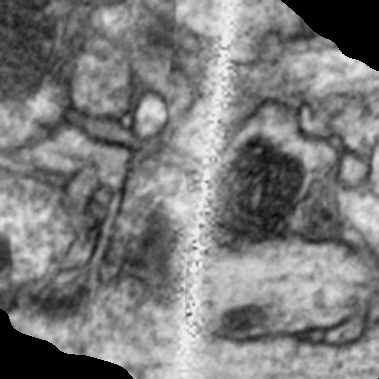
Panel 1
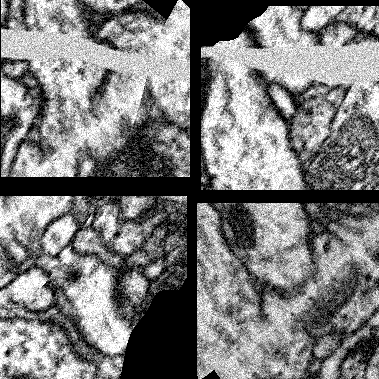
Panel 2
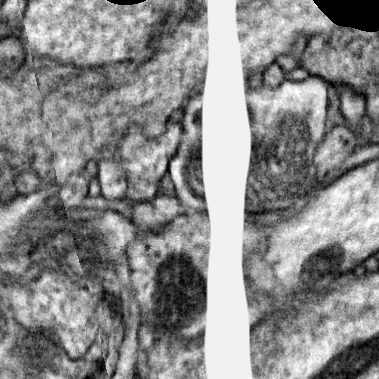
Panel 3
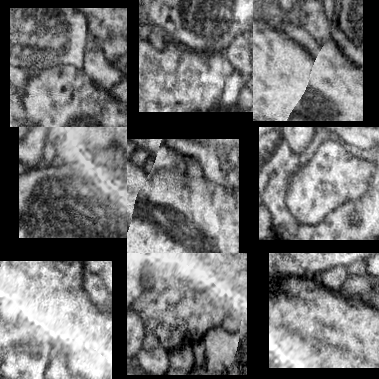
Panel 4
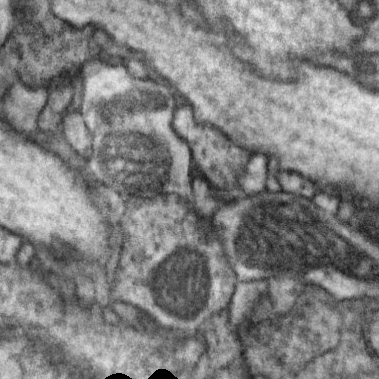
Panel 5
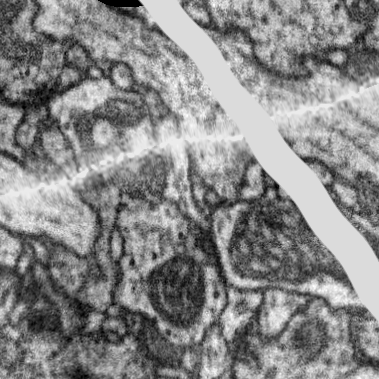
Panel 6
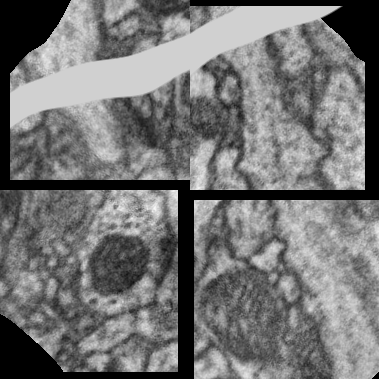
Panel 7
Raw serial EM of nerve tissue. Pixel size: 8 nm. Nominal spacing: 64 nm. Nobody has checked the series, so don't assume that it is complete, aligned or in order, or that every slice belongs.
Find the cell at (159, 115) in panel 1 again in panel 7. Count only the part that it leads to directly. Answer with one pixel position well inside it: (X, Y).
(266, 261)

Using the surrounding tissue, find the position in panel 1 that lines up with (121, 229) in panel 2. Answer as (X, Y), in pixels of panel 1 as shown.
(97, 96)

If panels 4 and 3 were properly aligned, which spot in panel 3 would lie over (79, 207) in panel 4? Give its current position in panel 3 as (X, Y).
(54, 217)

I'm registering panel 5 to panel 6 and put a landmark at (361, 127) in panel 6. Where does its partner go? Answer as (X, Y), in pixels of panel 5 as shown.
(341, 139)

